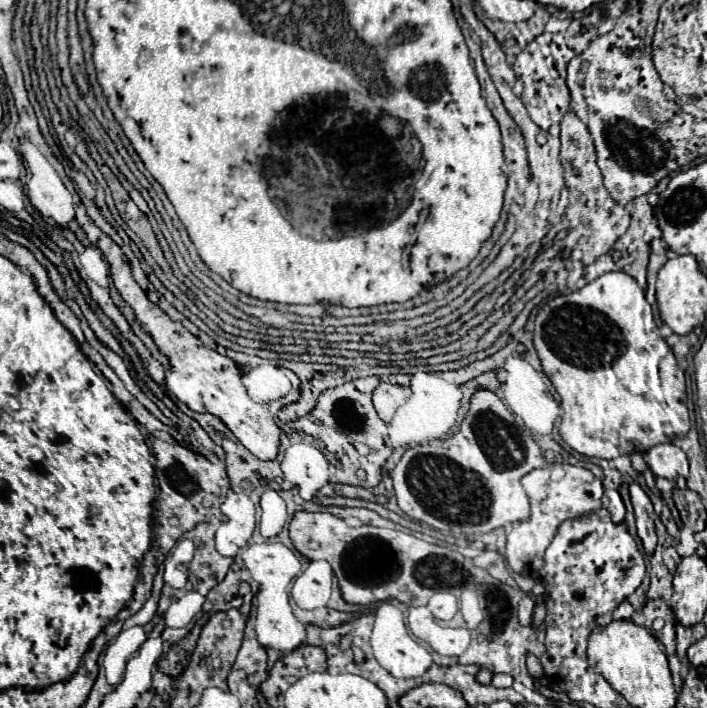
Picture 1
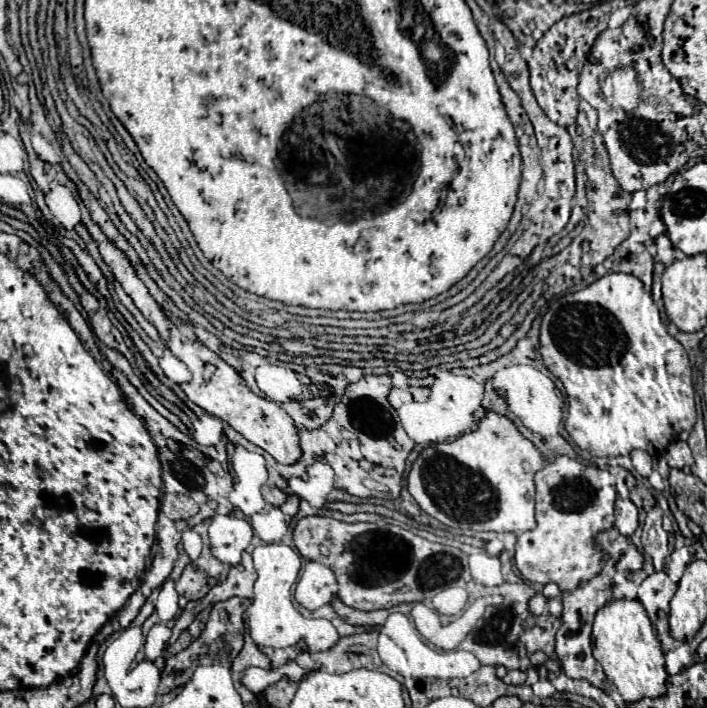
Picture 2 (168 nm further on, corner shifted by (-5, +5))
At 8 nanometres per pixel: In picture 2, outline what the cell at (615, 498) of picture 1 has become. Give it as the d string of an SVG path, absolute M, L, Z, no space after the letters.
M617 499L617 503L615 503L615 527L625 537L631 537L635 533L635 529L639 527L639 511L633 505L633 501Z

